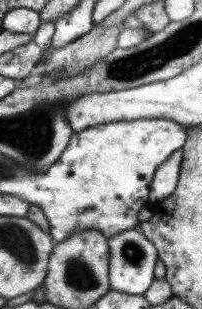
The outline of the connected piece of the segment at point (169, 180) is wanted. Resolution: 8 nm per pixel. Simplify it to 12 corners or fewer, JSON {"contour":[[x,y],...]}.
{"contour":[[174,151],[157,170],[151,184],[151,204],[172,194],[183,159]]}

